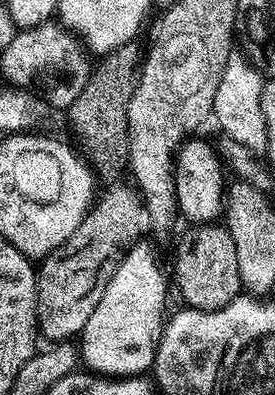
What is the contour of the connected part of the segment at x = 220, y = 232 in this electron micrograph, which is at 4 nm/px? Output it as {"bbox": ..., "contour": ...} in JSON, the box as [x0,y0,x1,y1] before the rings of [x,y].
{"bbox":[172,222,242,312],"contour":[[[196,222],[188,226],[176,244],[172,272],[175,291],[176,288],[180,291],[183,303],[190,308],[213,312],[226,306],[242,292],[234,238],[230,238],[227,228],[220,222]]]}

